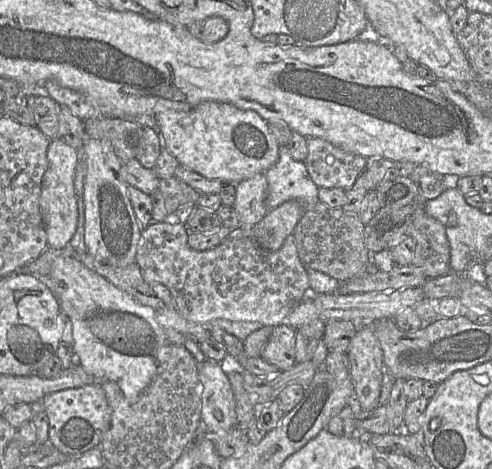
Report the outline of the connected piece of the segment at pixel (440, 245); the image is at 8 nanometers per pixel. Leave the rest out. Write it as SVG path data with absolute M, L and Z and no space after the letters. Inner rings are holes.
M417 208L412 215L409 236L416 241L415 257L410 264L419 269L424 277L433 279L452 272L450 245L445 227L428 216L424 208Z

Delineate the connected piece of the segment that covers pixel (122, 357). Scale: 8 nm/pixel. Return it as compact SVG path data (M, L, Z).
M57 256L46 280L59 302L61 312L72 322L73 350L79 364L98 381L117 383L127 399L136 399L151 383L170 353L170 342L153 310L69 256Z

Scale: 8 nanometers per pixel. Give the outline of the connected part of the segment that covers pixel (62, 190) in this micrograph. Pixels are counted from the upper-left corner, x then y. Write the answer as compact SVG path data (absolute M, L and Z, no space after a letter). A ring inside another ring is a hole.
M62 138L50 141L47 151L47 168L42 179L40 210L44 222L48 246L62 249L69 245L78 221L77 196L74 177L78 162L78 151Z

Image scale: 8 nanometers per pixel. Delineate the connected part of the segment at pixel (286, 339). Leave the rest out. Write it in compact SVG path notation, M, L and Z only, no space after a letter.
M287 323L273 327L266 342L261 358L276 366L280 371L290 370L295 366L296 330Z

